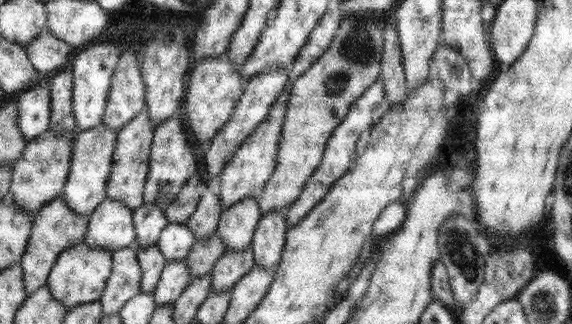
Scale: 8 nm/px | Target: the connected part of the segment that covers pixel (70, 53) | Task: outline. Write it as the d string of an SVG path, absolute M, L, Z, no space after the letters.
M46 30L24 48L33 68L43 78L53 77L64 70L79 51L74 46L55 38Z

